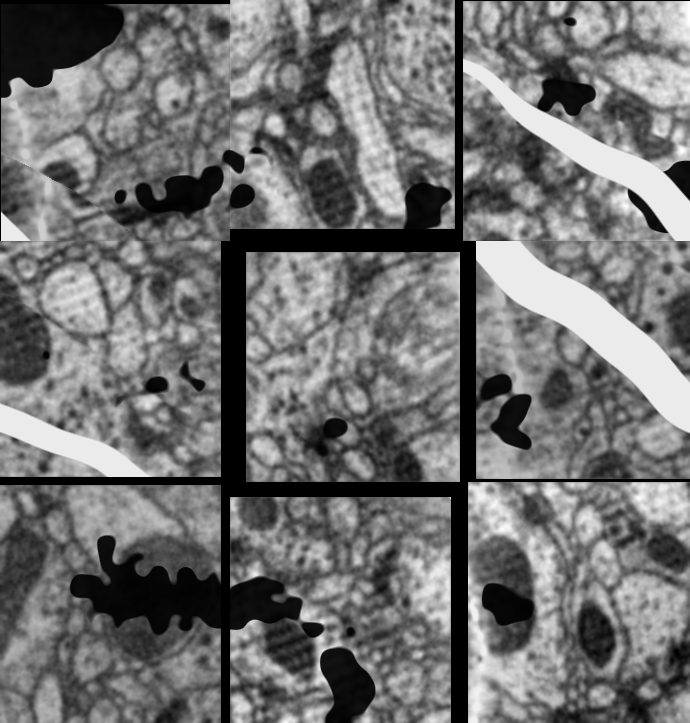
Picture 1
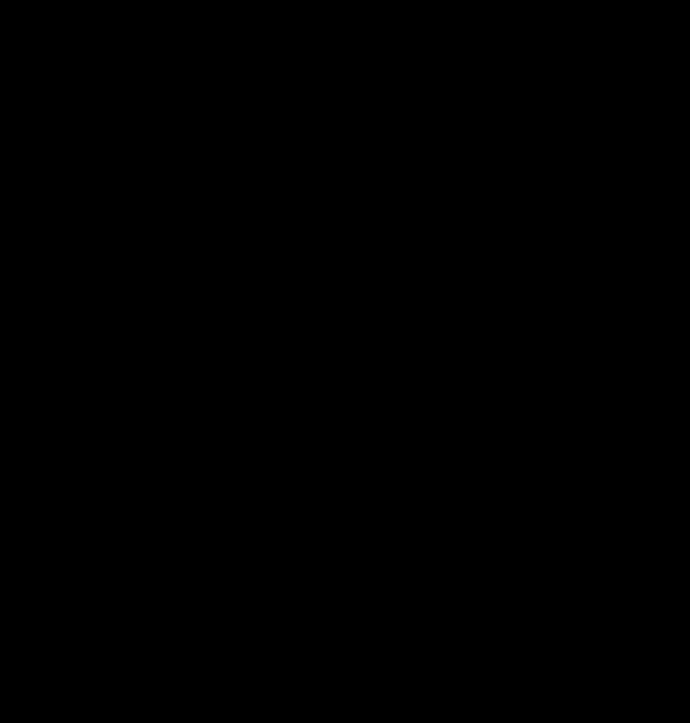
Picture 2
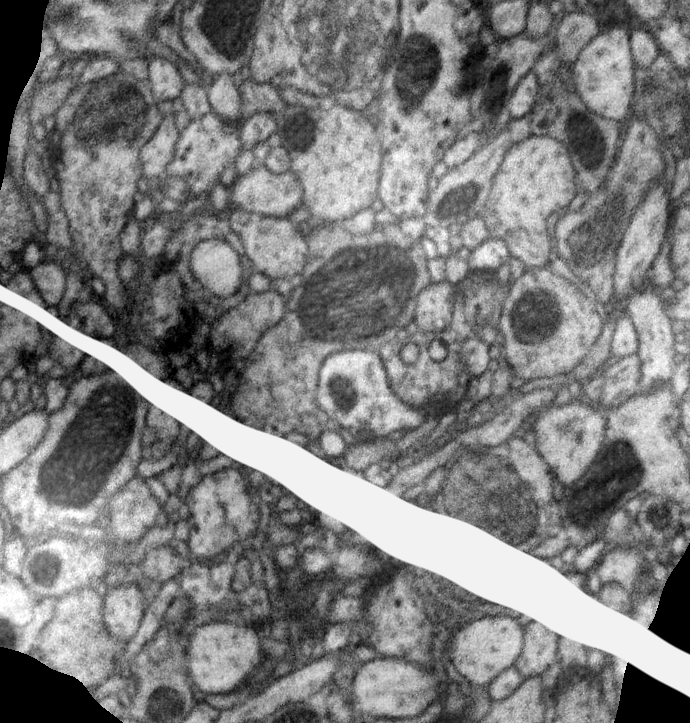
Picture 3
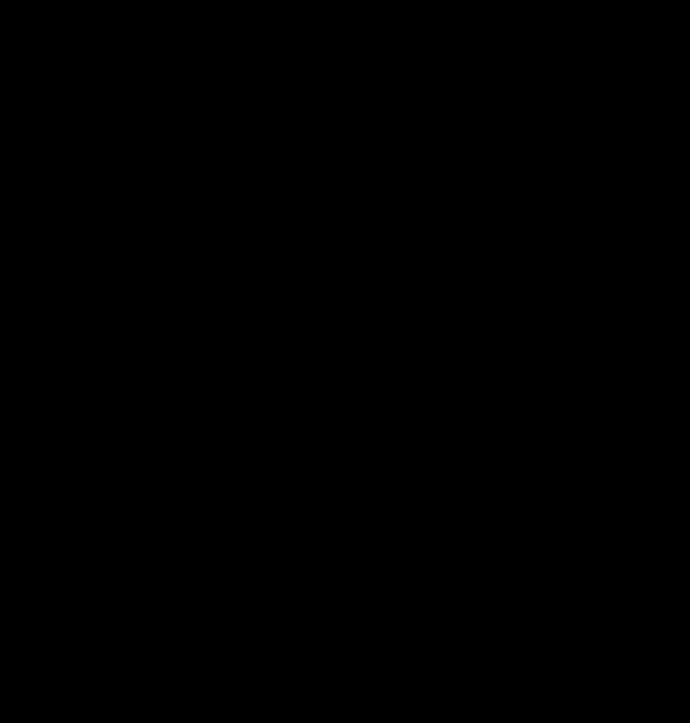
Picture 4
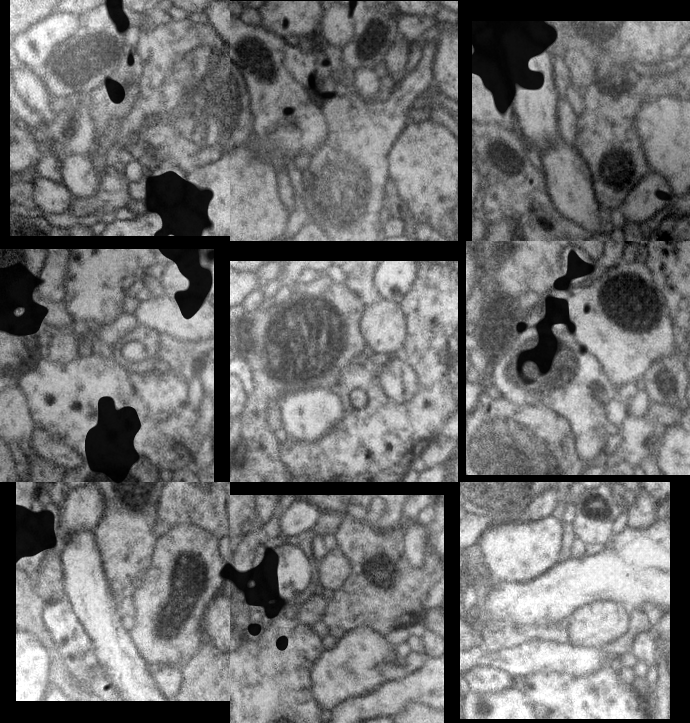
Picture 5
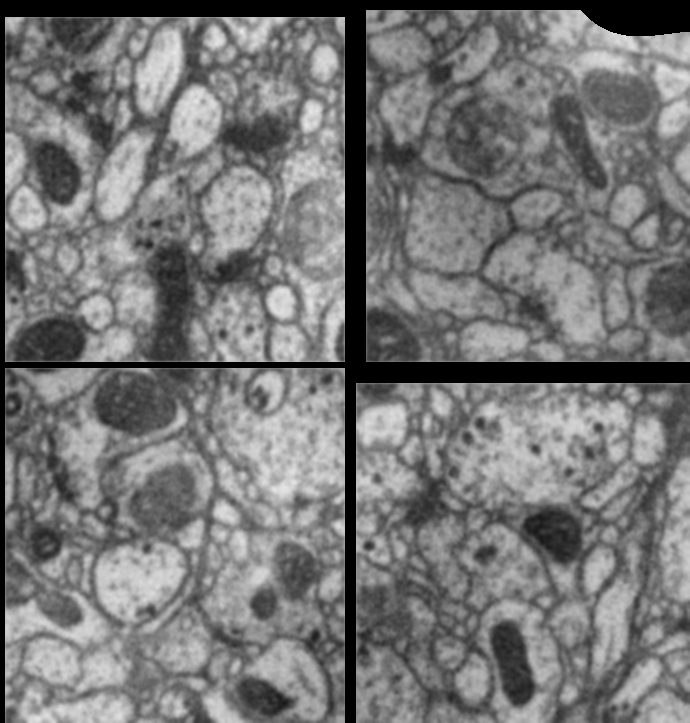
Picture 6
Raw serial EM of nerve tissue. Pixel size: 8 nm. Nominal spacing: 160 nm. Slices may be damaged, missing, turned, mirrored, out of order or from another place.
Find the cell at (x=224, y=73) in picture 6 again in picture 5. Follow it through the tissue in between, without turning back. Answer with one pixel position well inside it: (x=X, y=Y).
(x=344, y=186)

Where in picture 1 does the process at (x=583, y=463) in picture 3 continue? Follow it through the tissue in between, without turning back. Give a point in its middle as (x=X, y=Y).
(x=323, y=123)

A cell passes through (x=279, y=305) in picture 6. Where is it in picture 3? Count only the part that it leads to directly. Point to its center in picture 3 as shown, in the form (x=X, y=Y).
(x=490, y=256)

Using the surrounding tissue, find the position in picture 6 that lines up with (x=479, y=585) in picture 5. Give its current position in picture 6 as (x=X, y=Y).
(x=172, y=619)

